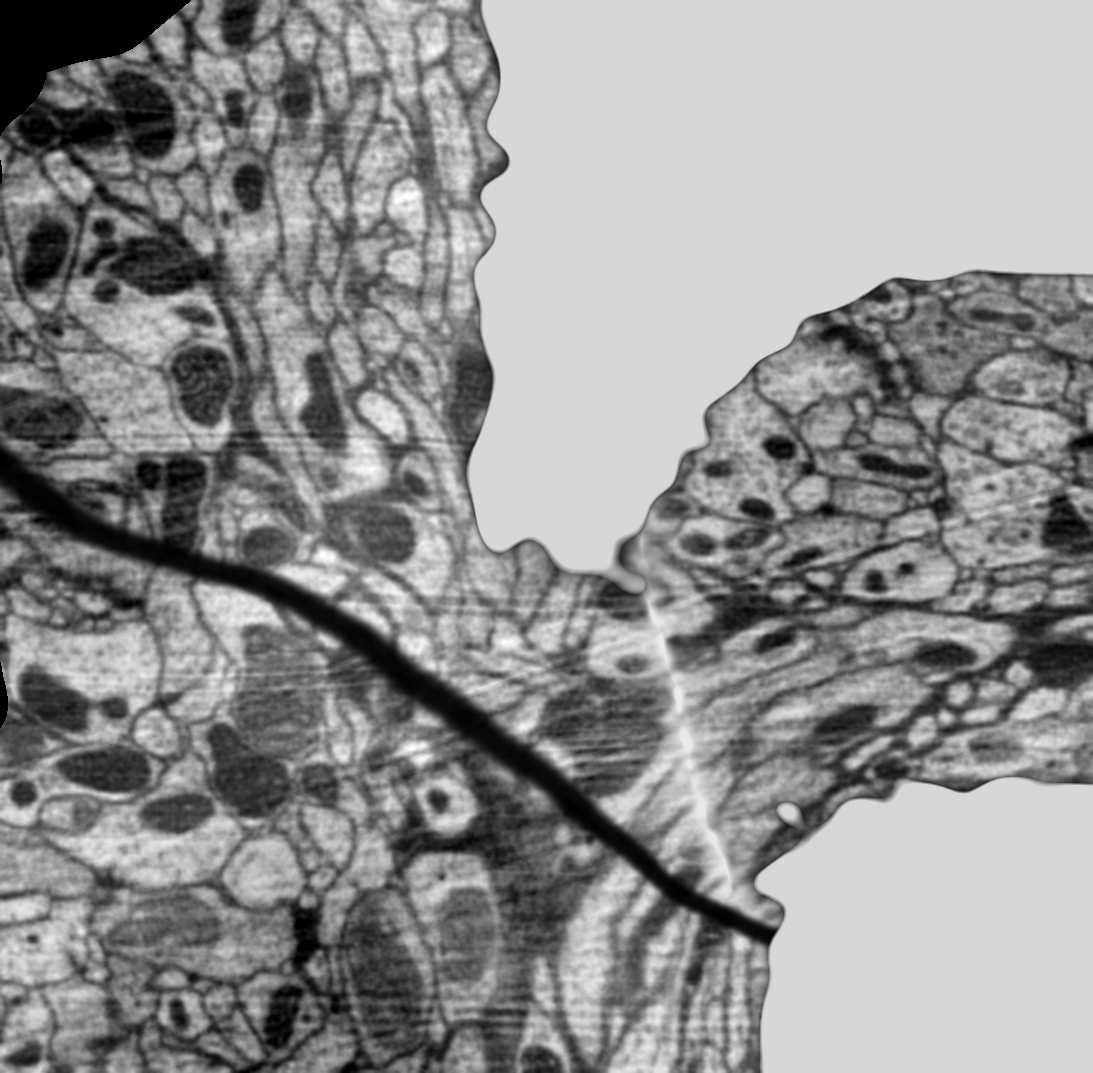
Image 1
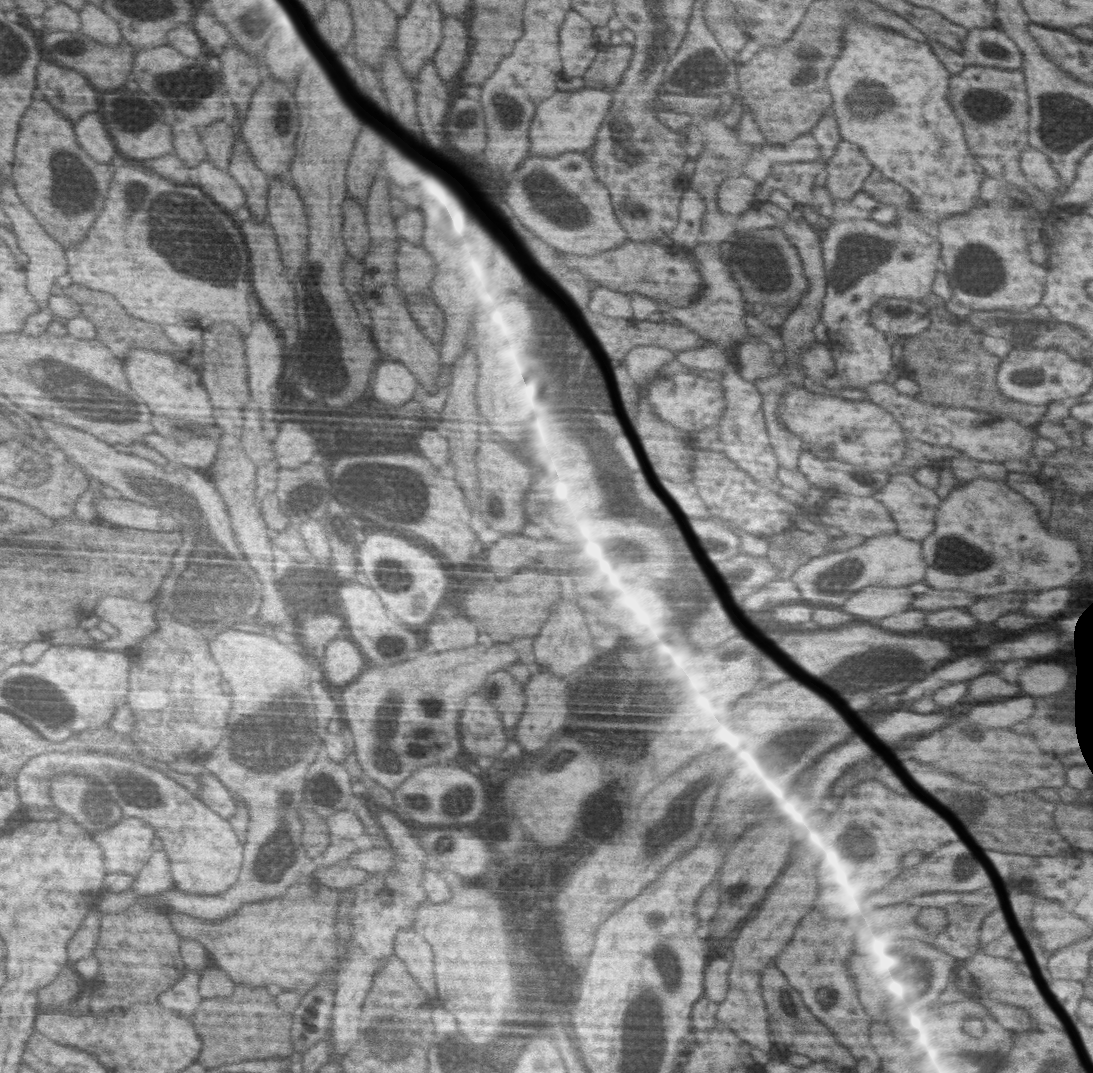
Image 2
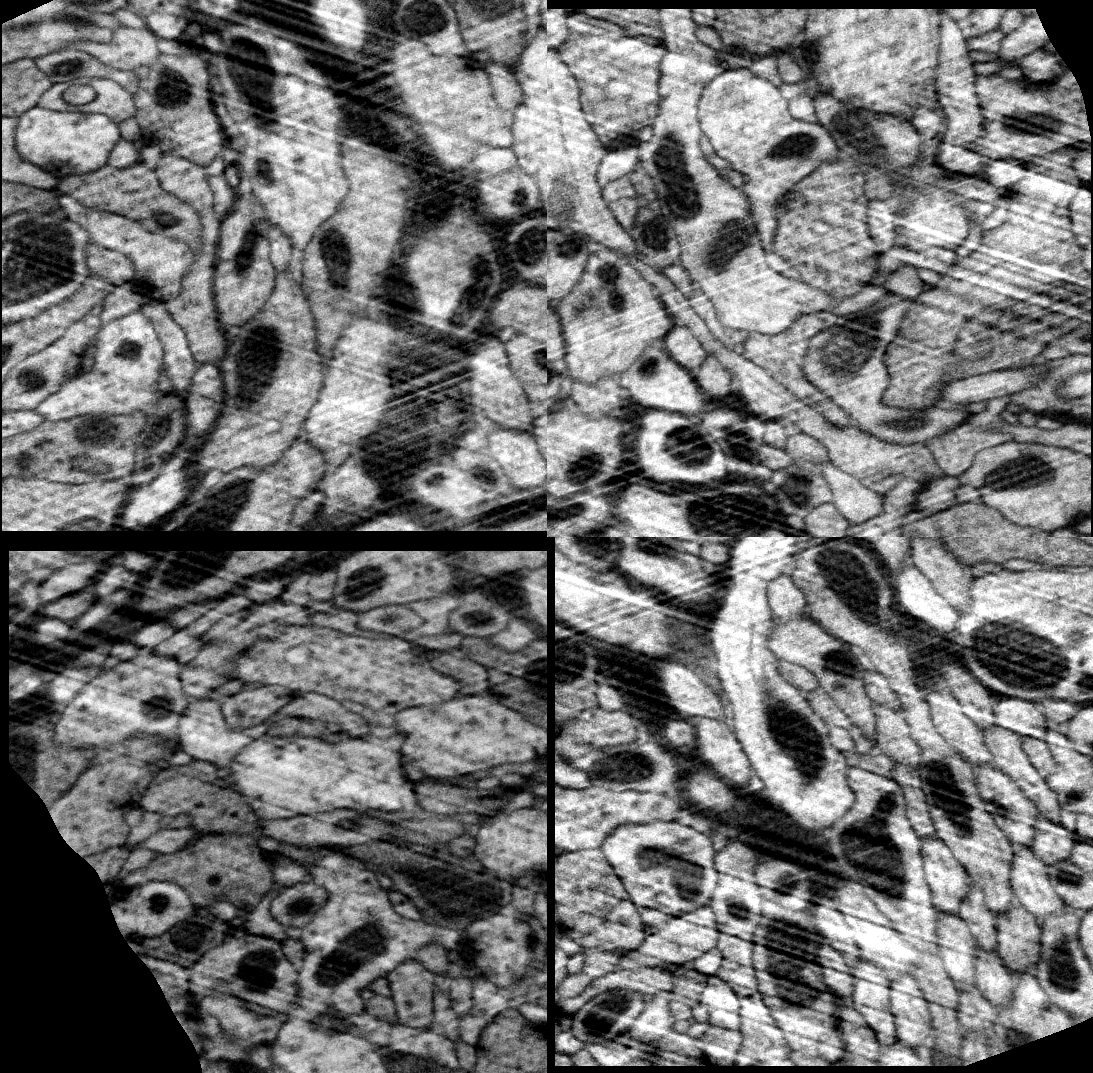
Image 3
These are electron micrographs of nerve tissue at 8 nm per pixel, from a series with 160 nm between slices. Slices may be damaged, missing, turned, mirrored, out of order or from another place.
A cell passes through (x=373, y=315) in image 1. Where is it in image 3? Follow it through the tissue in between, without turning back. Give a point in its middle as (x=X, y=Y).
(x=822, y=706)

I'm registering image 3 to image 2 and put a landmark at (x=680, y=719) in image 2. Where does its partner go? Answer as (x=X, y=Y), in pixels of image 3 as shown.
(x=371, y=409)

